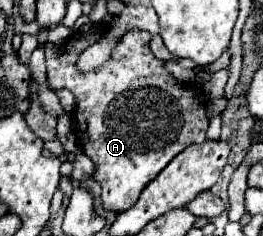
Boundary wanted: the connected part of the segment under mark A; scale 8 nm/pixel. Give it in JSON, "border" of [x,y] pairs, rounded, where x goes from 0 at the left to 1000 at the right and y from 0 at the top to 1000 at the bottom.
{"border":[[[392,127],[376,144],[354,136],[316,136],[316,144],[278,144],[278,161],[240,195],[240,203],[202,203],[194,186],[171,195],[171,237],[179,237],[179,339],[202,381],[262,381],[285,398],[285,466],[278,500],[293,525],[293,593],[316,627],[316,644],[354,678],[361,729],[354,763],[376,771],[384,788],[384,873],[407,898],[468,898],[498,881],[506,856],[521,856],[536,805],[673,661],[696,627],[719,610],[757,610],[779,602],[779,559],[787,559],[787,492],[779,492],[779,432],[741,424],[749,381],[696,373],[627,288],[620,263],[582,237],[567,212],[567,136],[536,127],[498,127],[483,136],[437,212],[422,220],[414,263],[354,305],[300,305],[285,297],[293,237],[369,178],[392,153]]]}

